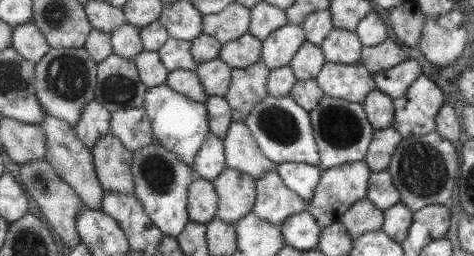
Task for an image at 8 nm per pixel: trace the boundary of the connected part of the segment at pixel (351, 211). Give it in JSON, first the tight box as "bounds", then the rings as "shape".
{"bounds":[338,198,383,240],"shape":[[[362,198],[351,204],[338,218],[347,235],[354,240],[364,232],[379,230],[383,223],[383,211],[368,199]]]}

